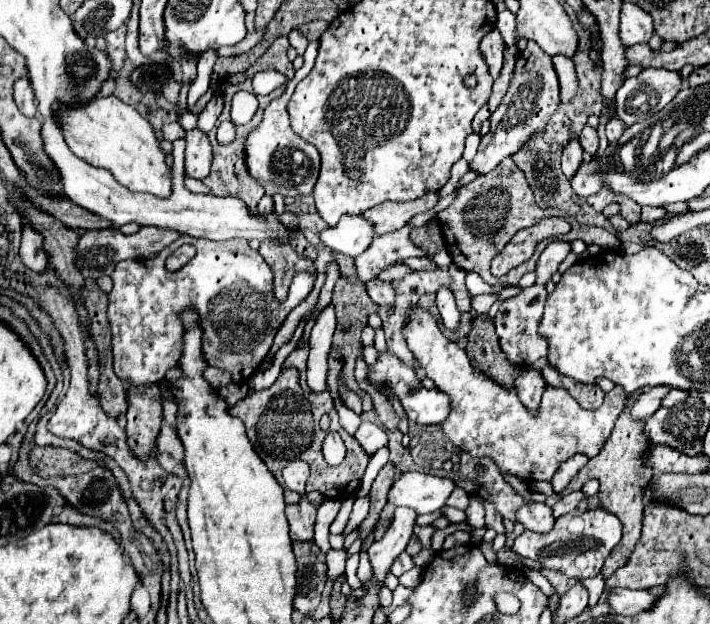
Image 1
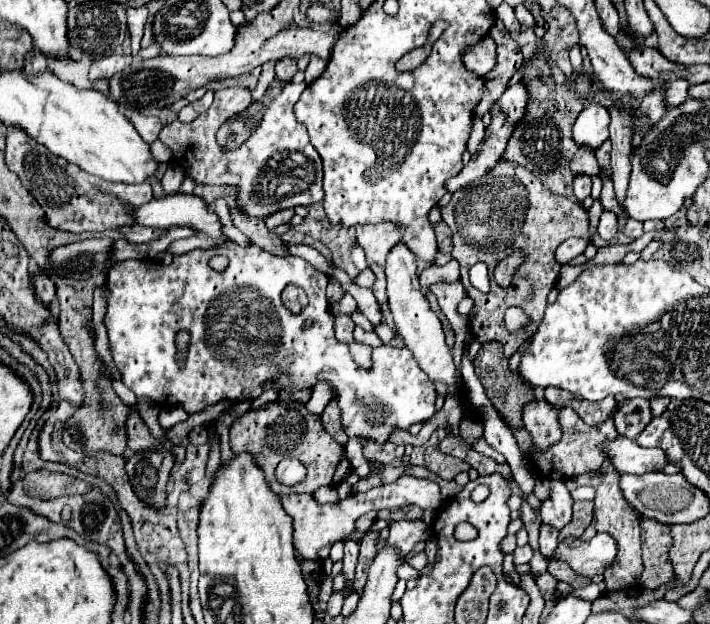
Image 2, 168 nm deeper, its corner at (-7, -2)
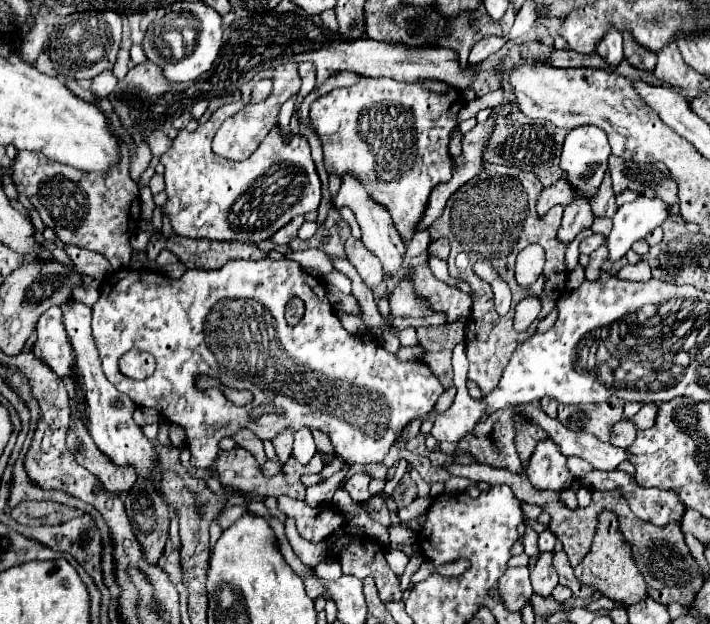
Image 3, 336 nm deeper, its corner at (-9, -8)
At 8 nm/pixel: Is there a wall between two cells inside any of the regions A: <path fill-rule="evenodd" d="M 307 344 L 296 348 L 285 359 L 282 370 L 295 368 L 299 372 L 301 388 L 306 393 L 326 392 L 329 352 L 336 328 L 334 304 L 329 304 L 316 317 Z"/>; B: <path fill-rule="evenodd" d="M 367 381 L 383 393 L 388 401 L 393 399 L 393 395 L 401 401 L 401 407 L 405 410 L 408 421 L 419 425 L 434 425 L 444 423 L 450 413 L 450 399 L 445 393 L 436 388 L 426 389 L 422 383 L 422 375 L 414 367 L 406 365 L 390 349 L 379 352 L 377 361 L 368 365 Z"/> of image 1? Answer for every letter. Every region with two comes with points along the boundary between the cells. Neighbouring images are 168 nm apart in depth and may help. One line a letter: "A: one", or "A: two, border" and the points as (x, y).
A: two, border (307, 343), (305, 380), (311, 391)
B: one

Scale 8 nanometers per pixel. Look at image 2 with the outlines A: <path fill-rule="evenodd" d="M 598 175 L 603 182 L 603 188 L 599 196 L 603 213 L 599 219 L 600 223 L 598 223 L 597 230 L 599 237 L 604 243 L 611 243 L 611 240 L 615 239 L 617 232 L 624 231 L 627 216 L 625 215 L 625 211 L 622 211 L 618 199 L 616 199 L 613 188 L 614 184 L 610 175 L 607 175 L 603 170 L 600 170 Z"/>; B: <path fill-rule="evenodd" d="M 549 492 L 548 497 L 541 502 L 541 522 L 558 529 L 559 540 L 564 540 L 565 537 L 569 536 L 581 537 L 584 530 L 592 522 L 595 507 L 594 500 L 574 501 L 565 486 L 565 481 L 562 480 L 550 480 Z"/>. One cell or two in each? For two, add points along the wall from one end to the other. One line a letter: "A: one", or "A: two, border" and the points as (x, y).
A: two, border (603, 211), (611, 210), (617, 216), (618, 231)
B: two, border (575, 501), (572, 506), (571, 518), (558, 529)

